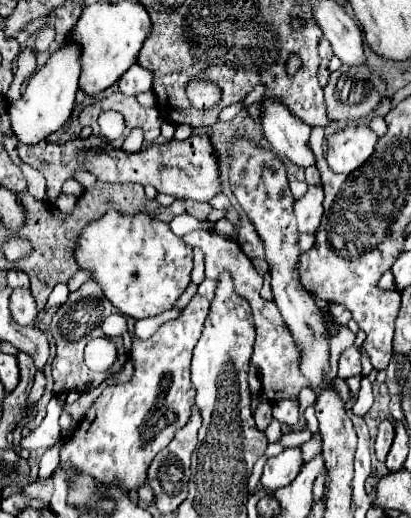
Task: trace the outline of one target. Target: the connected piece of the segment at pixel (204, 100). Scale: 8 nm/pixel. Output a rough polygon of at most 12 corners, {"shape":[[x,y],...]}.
{"shape":[[191,80],[186,94],[198,109],[210,109],[221,90],[209,80]]}

